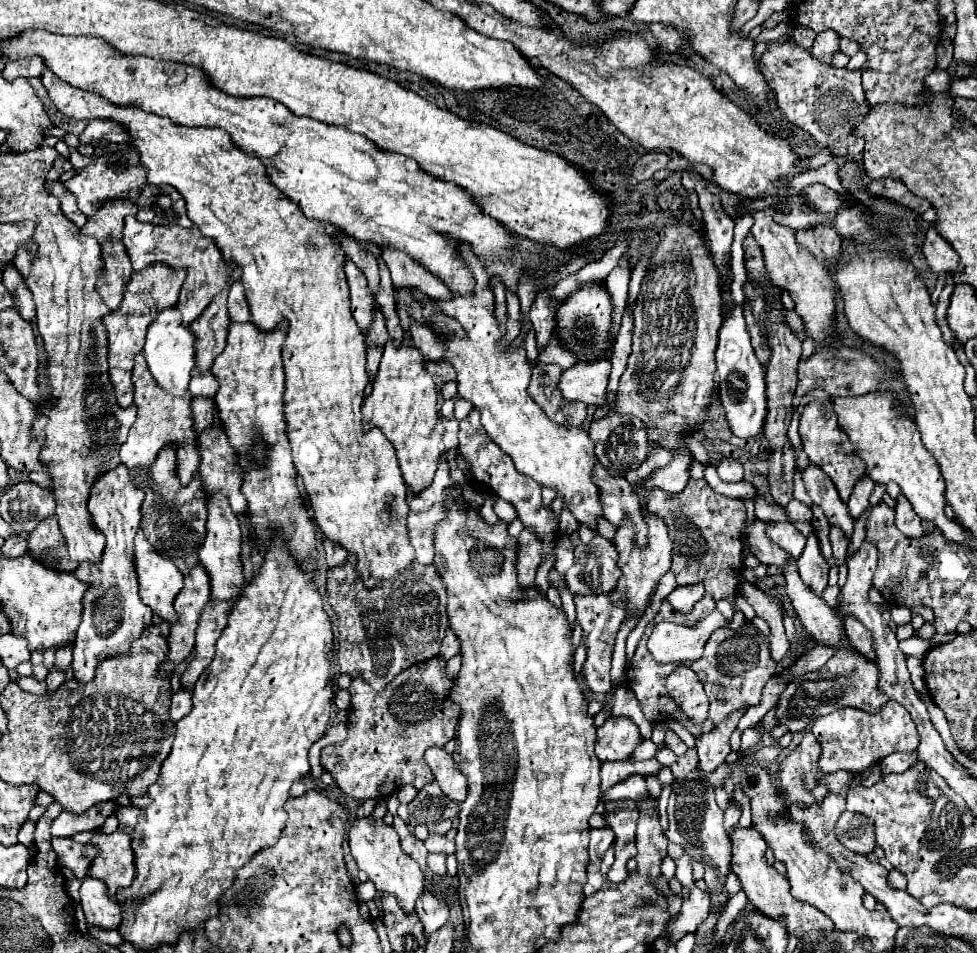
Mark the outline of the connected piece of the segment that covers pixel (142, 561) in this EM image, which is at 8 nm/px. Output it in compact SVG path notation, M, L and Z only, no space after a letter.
M142 531L140 535L136 535L134 543L136 543L134 561L140 583L140 597L162 621L174 623L176 611L172 607L172 599L182 589L184 575L172 561L160 557L152 549Z

